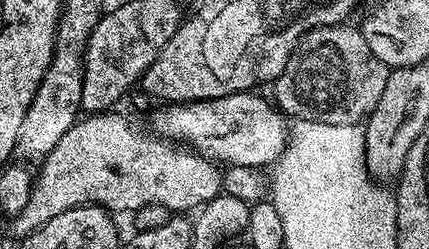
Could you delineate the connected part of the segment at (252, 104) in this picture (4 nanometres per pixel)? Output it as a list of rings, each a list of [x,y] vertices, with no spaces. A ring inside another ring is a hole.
[[[251,91],[217,97],[205,103],[167,103],[160,106],[163,108],[149,123],[156,135],[178,141],[216,164],[267,169],[279,160],[289,138],[288,122],[268,103],[259,93]]]

